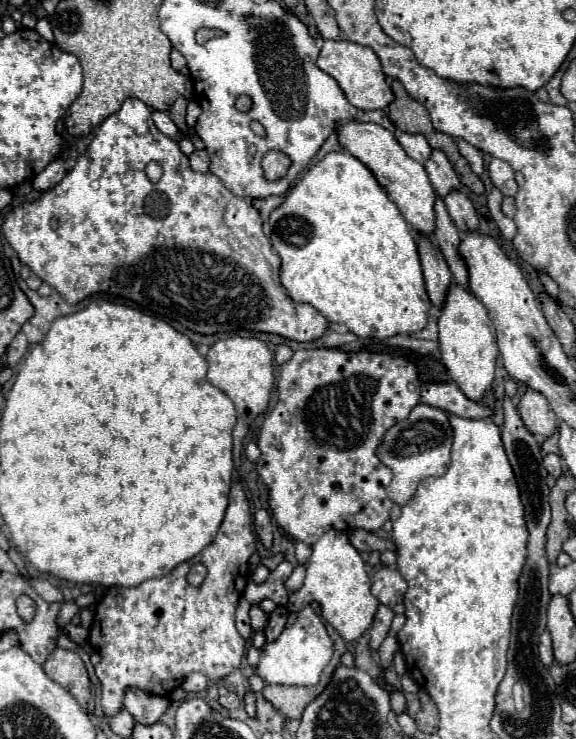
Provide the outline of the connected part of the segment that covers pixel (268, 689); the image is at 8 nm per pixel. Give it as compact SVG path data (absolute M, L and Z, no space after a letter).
M326 626L334 645L338 645L338 652L334 654L332 662L324 668L322 680L316 686L264 686L264 698L270 700L286 718L302 718L304 708L322 694L322 690L330 684L336 666L340 664L340 656L348 651L347 643L331 627Z

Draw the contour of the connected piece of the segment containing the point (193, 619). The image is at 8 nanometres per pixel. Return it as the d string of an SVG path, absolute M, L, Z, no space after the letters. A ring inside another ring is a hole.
M234 482L224 522L210 546L206 546L192 560L180 564L168 576L146 580L134 588L110 588L104 592L104 598L96 606L88 642L100 654L100 662L94 666L94 670L102 684L102 710L106 722L112 718L112 714L116 714L116 710L124 708L126 688L138 688L146 694L166 696L176 690L190 672L202 672L210 680L222 680L240 666L246 650L246 640L236 630L234 612L248 584L248 558L256 552L252 522L246 494L240 482ZM198 562L208 568L208 576L198 588L194 588L186 582L186 574L190 566Z

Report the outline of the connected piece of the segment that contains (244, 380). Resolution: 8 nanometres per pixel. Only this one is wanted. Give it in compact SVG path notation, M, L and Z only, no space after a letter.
M232 336L226 340L218 340L206 354L206 360L208 360L208 382L226 392L238 412L238 424L234 428L234 464L240 466L242 438L248 432L248 424L268 408L270 390L274 386L272 354L268 346L256 338Z

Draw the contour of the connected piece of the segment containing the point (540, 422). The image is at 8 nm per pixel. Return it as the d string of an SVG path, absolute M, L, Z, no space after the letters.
M526 390L520 398L520 416L532 434L546 438L556 432L558 418L550 408L548 400L536 390Z

